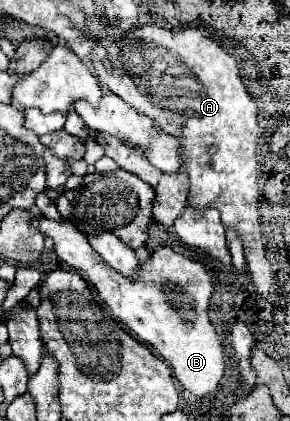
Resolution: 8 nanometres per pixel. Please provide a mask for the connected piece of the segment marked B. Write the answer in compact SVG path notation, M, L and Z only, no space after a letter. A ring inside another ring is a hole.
M38 217L40 233L54 241L56 255L70 267L86 275L102 301L112 313L144 343L156 349L164 361L170 363L176 379L184 389L196 397L214 391L224 375L224 341L208 319L208 301L212 295L212 281L198 261L174 253L172 249L158 249L134 279L118 275L68 221L52 221Z

